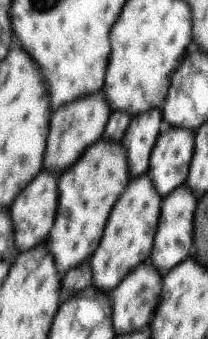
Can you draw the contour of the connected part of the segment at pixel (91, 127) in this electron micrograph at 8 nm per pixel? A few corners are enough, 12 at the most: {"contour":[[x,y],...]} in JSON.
{"contour":[[104,91],[62,107],[48,133],[48,171],[70,169],[111,121]]}

